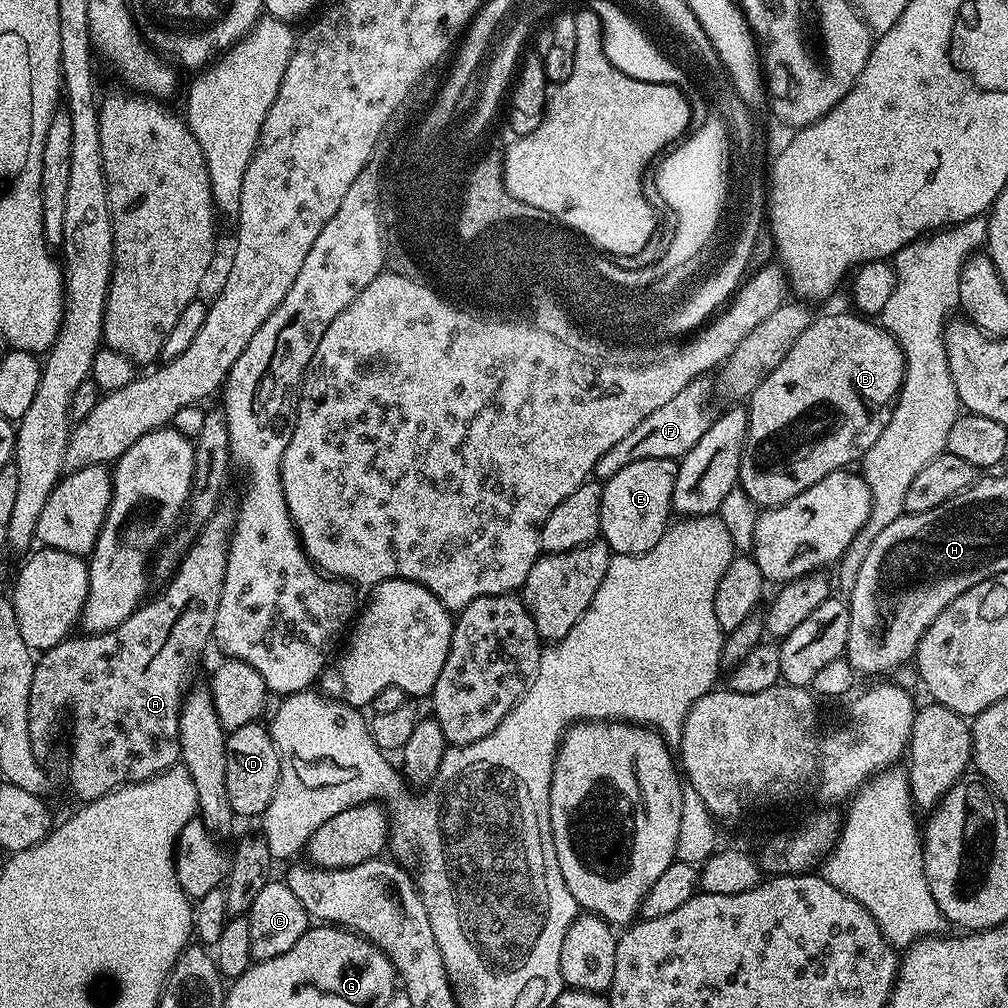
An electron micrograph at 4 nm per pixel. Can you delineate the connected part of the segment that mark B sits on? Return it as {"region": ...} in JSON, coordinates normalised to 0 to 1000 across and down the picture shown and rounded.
{"region":[[[825,310],[822,313],[811,313],[803,324],[796,327],[795,333],[784,343],[780,355],[776,355],[776,359],[772,359],[770,366],[750,384],[749,389],[741,398],[741,401],[743,400],[742,410],[740,410],[742,433],[738,437],[738,449],[734,455],[732,480],[733,483],[737,484],[739,490],[755,505],[770,504],[773,500],[784,498],[784,494],[788,494],[804,482],[808,482],[808,478],[815,478],[815,474],[819,470],[840,465],[845,462],[848,456],[850,459],[857,453],[859,446],[863,442],[867,442],[867,438],[871,438],[871,431],[875,431],[875,427],[881,418],[883,402],[893,392],[893,383],[897,380],[897,362],[899,358],[897,348],[893,346],[889,334],[881,326],[873,324],[872,320],[866,319],[856,313],[842,310]]]}

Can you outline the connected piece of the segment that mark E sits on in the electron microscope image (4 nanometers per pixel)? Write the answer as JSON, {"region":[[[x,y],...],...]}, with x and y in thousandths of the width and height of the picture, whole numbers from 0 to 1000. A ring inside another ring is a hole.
{"region":[[[623,456],[620,461],[620,464],[613,465],[603,477],[598,477],[595,486],[595,532],[603,539],[603,543],[607,545],[610,551],[636,552],[637,549],[645,547],[649,542],[653,542],[653,538],[659,533],[659,529],[664,523],[665,515],[663,516],[663,512],[668,511],[667,491],[669,490],[669,478],[671,477],[673,460],[670,456]]]}

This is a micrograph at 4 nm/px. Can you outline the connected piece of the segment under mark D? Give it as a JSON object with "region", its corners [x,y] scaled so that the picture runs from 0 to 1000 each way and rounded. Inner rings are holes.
{"region":[[[261,717],[245,718],[229,723],[224,730],[224,788],[235,811],[261,811],[268,792],[278,774],[278,746],[270,734],[270,727]]]}

